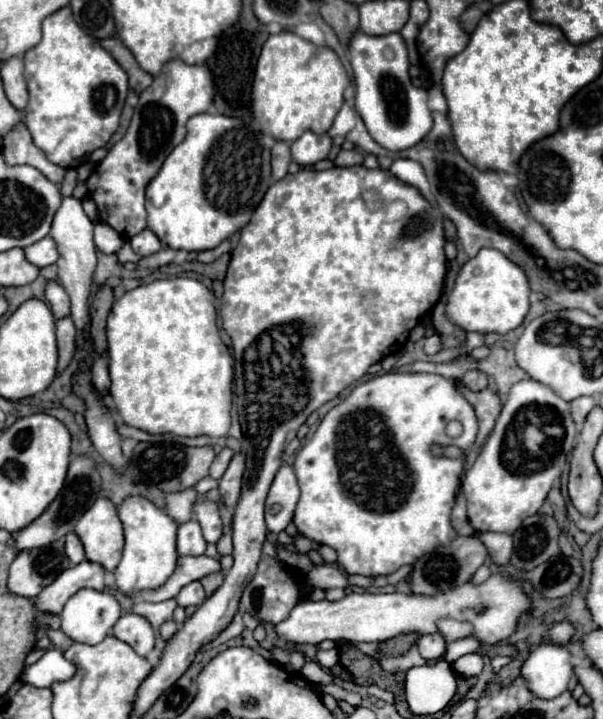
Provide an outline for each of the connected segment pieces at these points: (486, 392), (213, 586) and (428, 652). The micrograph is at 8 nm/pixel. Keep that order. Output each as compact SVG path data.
M454 380L454 384L456 384L456 390L472 404L472 408L474 408L474 412L476 412L476 418L478 418L478 426L480 426L476 444L474 444L474 448L466 454L466 462L468 462L466 468L468 468L470 462L476 458L480 446L484 444L486 436L488 436L490 430L494 428L496 418L500 416L502 400L500 400L498 392L494 392L494 390L490 390L490 388L484 388L484 390L480 390L480 392L474 392L474 390L470 390L462 380Z
M218 572L218 574L210 574L210 576L204 576L202 580L202 586L204 586L204 590L206 590L206 596L212 596L220 586L222 586L222 582L224 582L224 576L222 576L222 572Z
M422 634L418 640L418 650L422 658L442 658L444 640L440 634Z

